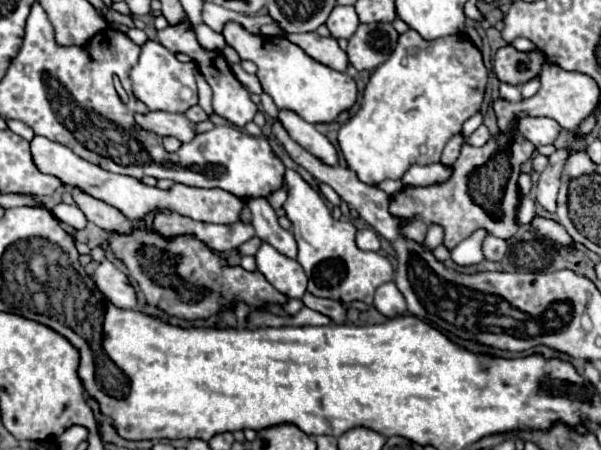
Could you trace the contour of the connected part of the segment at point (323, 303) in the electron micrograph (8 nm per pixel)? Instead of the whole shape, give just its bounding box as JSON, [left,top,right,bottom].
[302,292,346,324]

